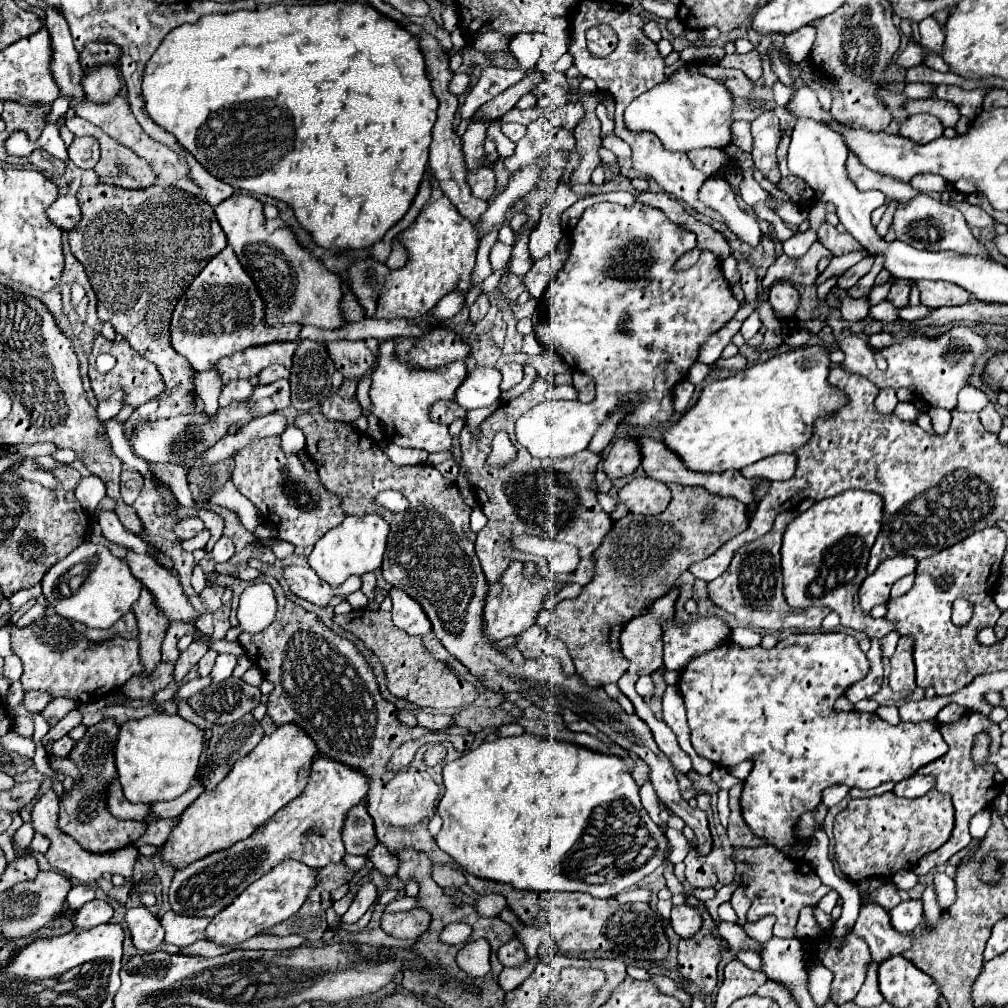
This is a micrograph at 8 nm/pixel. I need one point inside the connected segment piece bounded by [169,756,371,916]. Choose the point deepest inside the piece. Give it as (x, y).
(205, 886)

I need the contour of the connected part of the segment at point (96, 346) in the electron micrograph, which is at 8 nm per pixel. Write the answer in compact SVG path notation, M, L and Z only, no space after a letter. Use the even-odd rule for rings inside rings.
M97 334L95 340L93 340L93 346L91 346L91 356L89 356L89 378L91 378L91 388L95 392L95 398L97 402L103 402L107 400L113 392L117 390L123 390L125 392L125 398L123 398L123 406L133 406L133 408L139 408L141 404L145 404L145 400L153 400L157 398L163 390L165 390L165 382L157 370L157 366L149 360L145 360L143 356L139 356L137 352L133 352L131 344L127 340L121 340L121 342L115 342L115 340L107 340L103 334ZM101 352L107 352L111 356L115 356L117 364L111 372L107 374L101 374L95 370L95 358L97 354Z

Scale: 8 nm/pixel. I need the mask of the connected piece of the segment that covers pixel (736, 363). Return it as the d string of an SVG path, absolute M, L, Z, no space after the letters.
M738 353L728 359L719 358L716 365L717 368L742 370L745 368L745 364L747 364L747 360Z

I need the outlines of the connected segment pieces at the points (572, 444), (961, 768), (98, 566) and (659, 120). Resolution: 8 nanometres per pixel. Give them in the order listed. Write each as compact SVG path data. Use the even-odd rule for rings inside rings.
M595 204L583 212L581 220L573 228L571 238L573 248L569 260L551 282L553 302L545 308L549 322L537 322L535 314L533 332L545 348L557 352L573 370L593 376L597 382L597 394L591 404L553 406L553 402L543 402L517 420L517 442L537 458L565 458L585 450L595 432L605 424L607 414L611 414L625 396L637 394L643 400L631 406L631 410L621 420L621 426L645 430L667 424L675 414L675 386L685 380L685 374L697 362L699 348L707 342L707 338L723 328L741 306L733 296L729 282L721 274L719 258L711 250L703 250L699 262L693 268L685 272L673 272L675 260L697 246L697 236L689 230L683 230L671 222L663 210L649 204Z
M967 710L963 714L963 718L959 718L957 722L951 722L951 724L941 724L937 720L933 720L933 724L937 726L937 730L943 734L945 742L949 744L949 752L945 756L941 756L939 760L933 760L929 764L925 764L923 768L919 768L915 774L931 774L937 778L937 790L939 792L949 792L951 794L951 800L953 800L953 806L955 806L955 828L951 832L951 838L945 842L945 846L941 846L937 852L931 852L929 856L923 856L915 868L917 876L919 874L927 874L931 872L935 866L941 866L945 864L953 854L957 854L959 850L967 848L973 838L969 834L969 820L983 808L989 808L989 804L1001 794L1001 788L1005 784L1005 776L999 774L997 766L995 764L987 764L987 766L977 766L973 764L971 760L971 744L973 744L973 736L979 734L981 730L987 730L991 734L991 752L999 752L999 746L1001 746L1001 730L999 730L999 724L991 722L987 716L979 714L979 712L973 712L973 710Z
M83 542L43 576L43 594L57 614L83 622L87 628L111 628L137 602L143 584L131 574L125 560L115 558L105 546Z
M695 64L681 66L665 82L637 96L625 108L625 124L629 130L649 130L659 136L663 146L673 152L689 152L697 148L727 148L733 144L733 98L719 80L707 78Z

